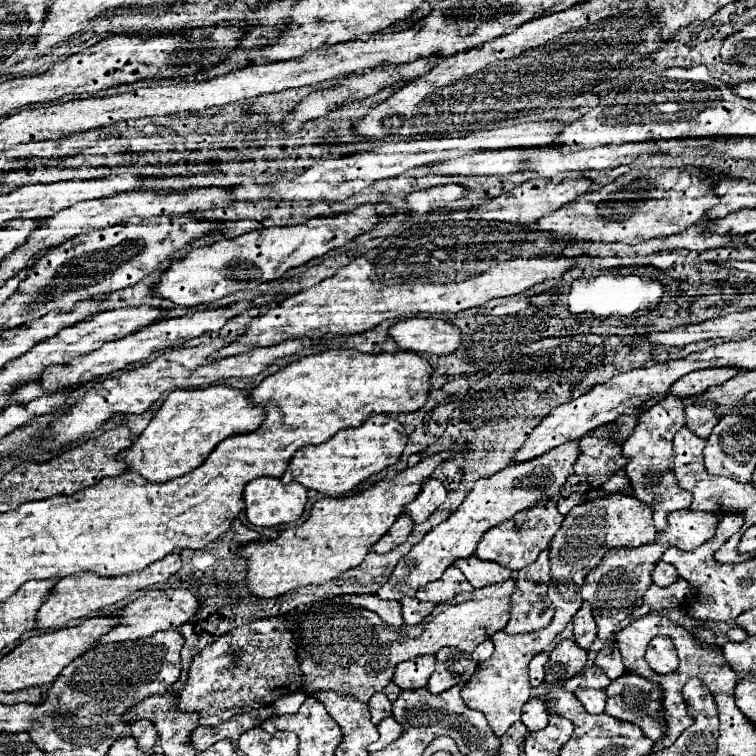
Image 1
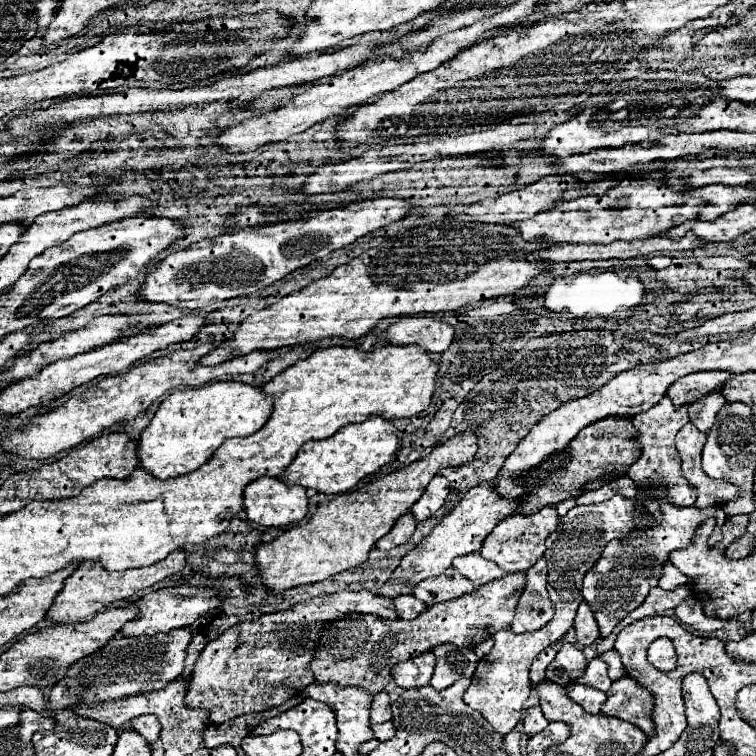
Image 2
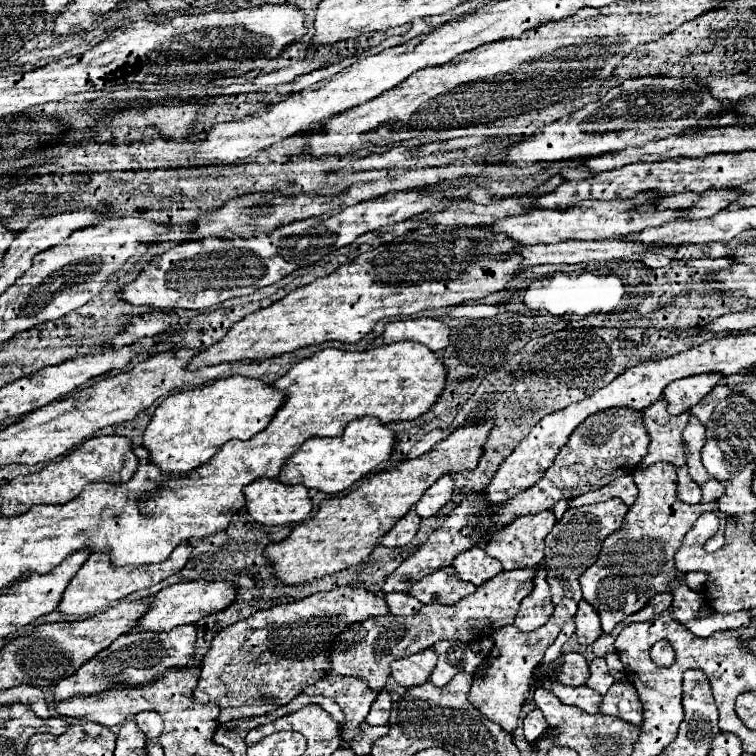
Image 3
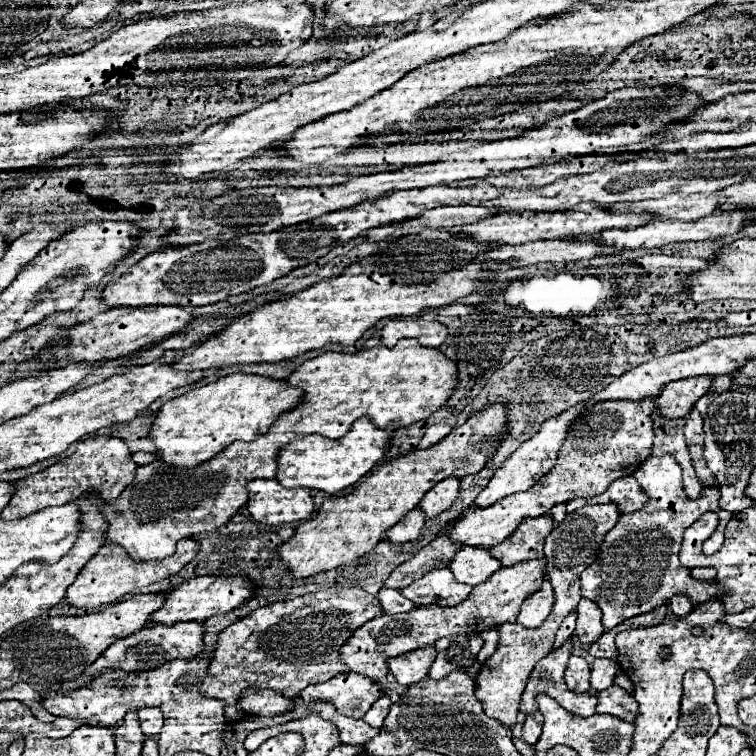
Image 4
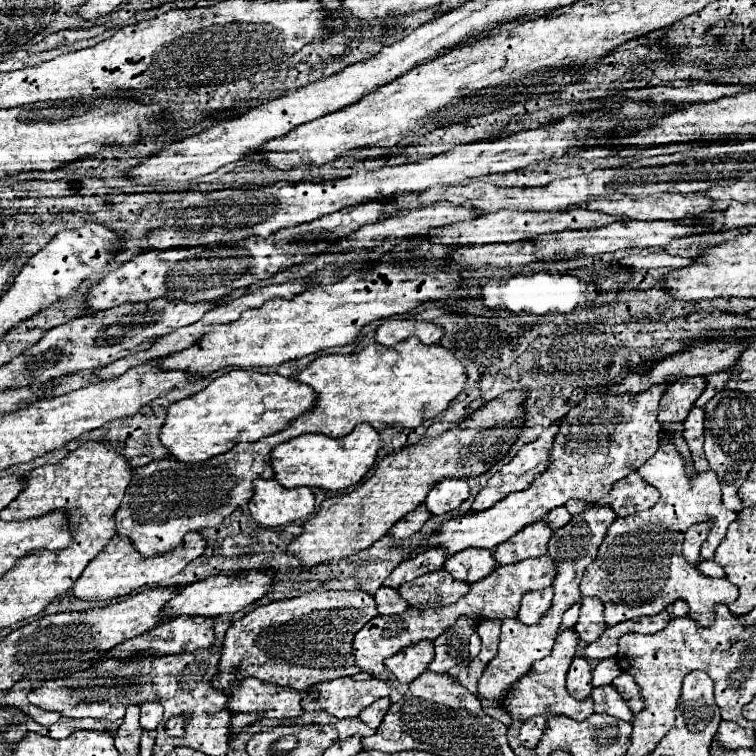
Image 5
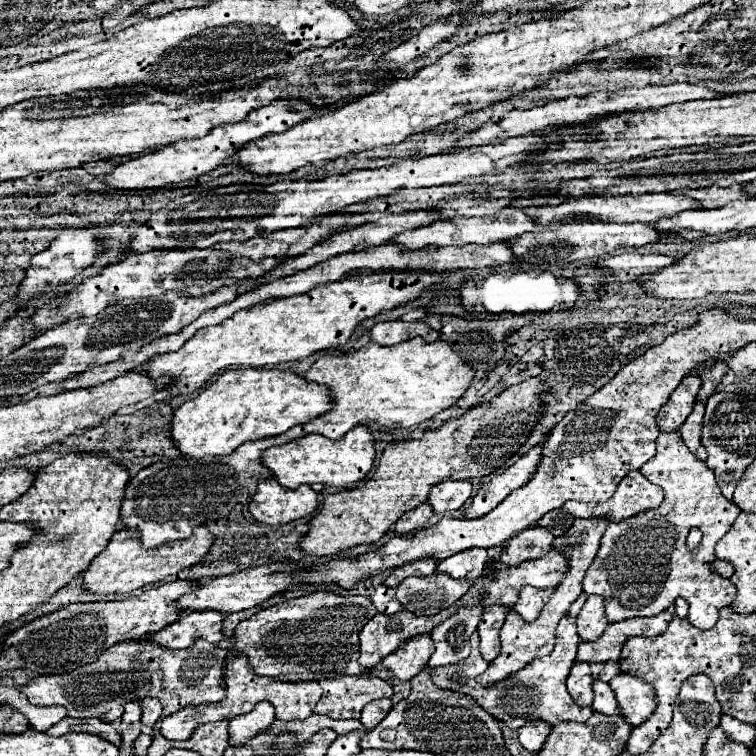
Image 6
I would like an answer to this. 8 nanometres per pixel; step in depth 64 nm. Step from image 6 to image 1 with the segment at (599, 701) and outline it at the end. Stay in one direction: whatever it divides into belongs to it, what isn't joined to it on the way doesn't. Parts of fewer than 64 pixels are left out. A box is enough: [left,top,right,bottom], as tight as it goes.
[604,674,664,742]

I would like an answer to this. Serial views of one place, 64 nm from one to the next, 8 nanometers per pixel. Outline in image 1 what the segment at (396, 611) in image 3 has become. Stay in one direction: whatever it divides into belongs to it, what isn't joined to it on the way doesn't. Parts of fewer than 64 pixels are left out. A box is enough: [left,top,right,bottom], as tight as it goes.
[400,598,436,624]

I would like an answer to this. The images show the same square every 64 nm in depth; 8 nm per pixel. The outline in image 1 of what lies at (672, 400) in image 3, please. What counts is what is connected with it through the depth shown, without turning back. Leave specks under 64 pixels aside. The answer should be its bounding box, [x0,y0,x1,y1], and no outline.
[670,368,738,400]

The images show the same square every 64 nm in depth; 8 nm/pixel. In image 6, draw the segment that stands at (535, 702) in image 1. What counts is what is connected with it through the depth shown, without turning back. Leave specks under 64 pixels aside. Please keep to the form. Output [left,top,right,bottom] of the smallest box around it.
[518,722,550,752]

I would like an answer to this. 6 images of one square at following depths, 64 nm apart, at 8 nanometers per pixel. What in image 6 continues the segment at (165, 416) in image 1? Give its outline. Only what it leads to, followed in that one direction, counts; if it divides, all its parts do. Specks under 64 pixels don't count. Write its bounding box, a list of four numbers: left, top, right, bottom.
[172,368,332,458]

